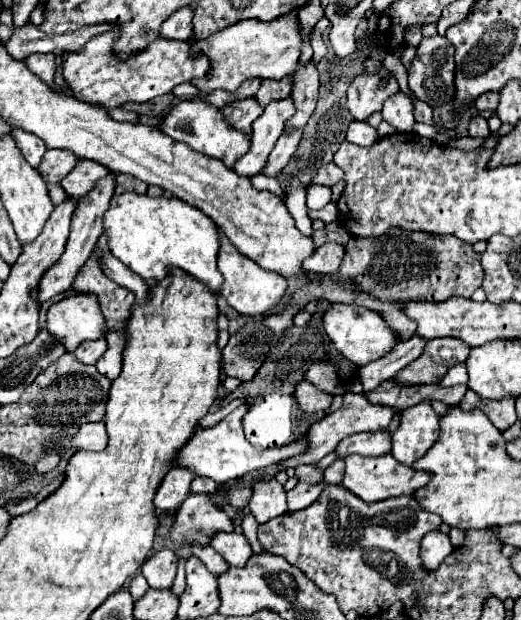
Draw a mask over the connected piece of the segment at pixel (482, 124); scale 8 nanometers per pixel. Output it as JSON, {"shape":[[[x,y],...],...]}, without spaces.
{"shape":[[[480,115],[472,117],[470,121],[470,127],[468,127],[468,133],[470,137],[480,137],[480,139],[486,139],[490,135],[490,129],[488,129],[488,121]]]}

